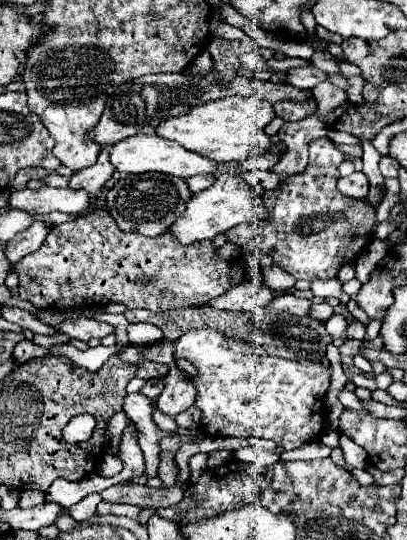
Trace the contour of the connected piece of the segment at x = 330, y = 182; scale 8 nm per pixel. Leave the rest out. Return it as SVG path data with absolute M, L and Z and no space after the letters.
M329 137L315 139L309 143L309 163L303 173L287 175L283 177L281 185L277 189L265 191L263 197L267 197L267 219L261 219L259 223L245 223L237 225L235 229L227 231L227 239L237 243L241 249L247 249L251 253L267 253L273 257L277 265L281 265L287 273L291 273L295 279L335 279L339 269L343 265L355 265L363 249L373 241L373 233L377 229L377 219L373 207L367 199L355 199L345 197L337 189L337 179L340 178L339 163L344 161L344 155L333 147Z

